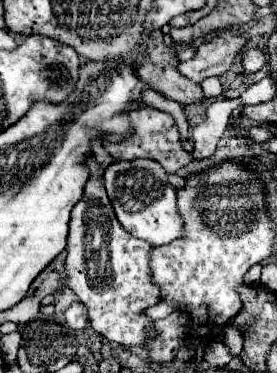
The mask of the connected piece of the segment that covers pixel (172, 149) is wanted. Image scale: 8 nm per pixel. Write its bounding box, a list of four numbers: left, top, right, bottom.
[103,108,193,174]

